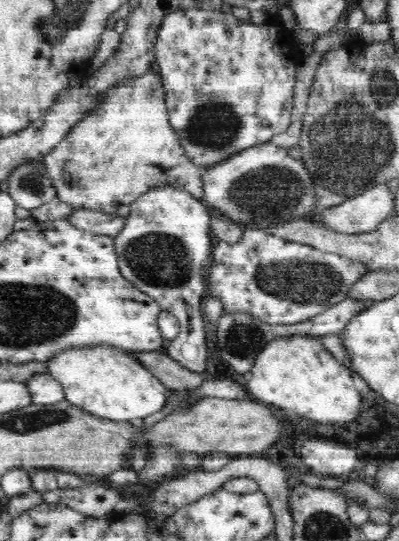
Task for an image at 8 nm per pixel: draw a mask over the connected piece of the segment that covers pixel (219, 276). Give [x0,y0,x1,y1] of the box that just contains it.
[206,228,369,326]

